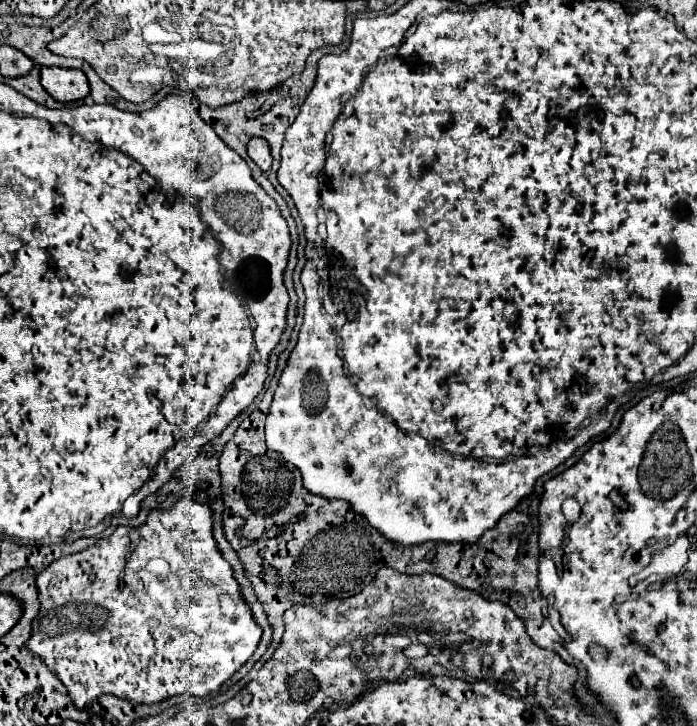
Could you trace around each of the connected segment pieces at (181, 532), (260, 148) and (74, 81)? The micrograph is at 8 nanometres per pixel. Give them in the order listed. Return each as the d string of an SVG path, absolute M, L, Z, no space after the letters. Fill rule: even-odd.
M181 498L175 506L169 510L163 510L163 570L159 566L153 566L153 550L151 550L151 536L139 538L143 534L143 526L117 526L117 530L105 540L77 552L63 556L55 562L51 562L43 572L37 574L35 584L39 592L39 614L31 622L31 640L25 642L25 648L39 656L43 662L51 662L47 666L67 688L69 698L73 700L75 708L83 708L87 702L101 694L115 694L123 700L129 700L133 704L155 704L165 698L171 698L175 694L193 694L193 696L205 696L207 692L215 692L221 688L223 682L227 682L255 652L259 640L261 640L261 628L253 618L253 610L241 596L241 586L233 576L231 564L223 558L223 552L217 548L217 542L211 532L213 524L213 510L207 504L195 502L191 498Z
M251 138L247 144L249 158L263 170L267 172L271 168L271 154L269 154L269 144L263 138Z
M43 68L41 84L59 102L81 100L89 94L89 80L81 70L75 68Z

